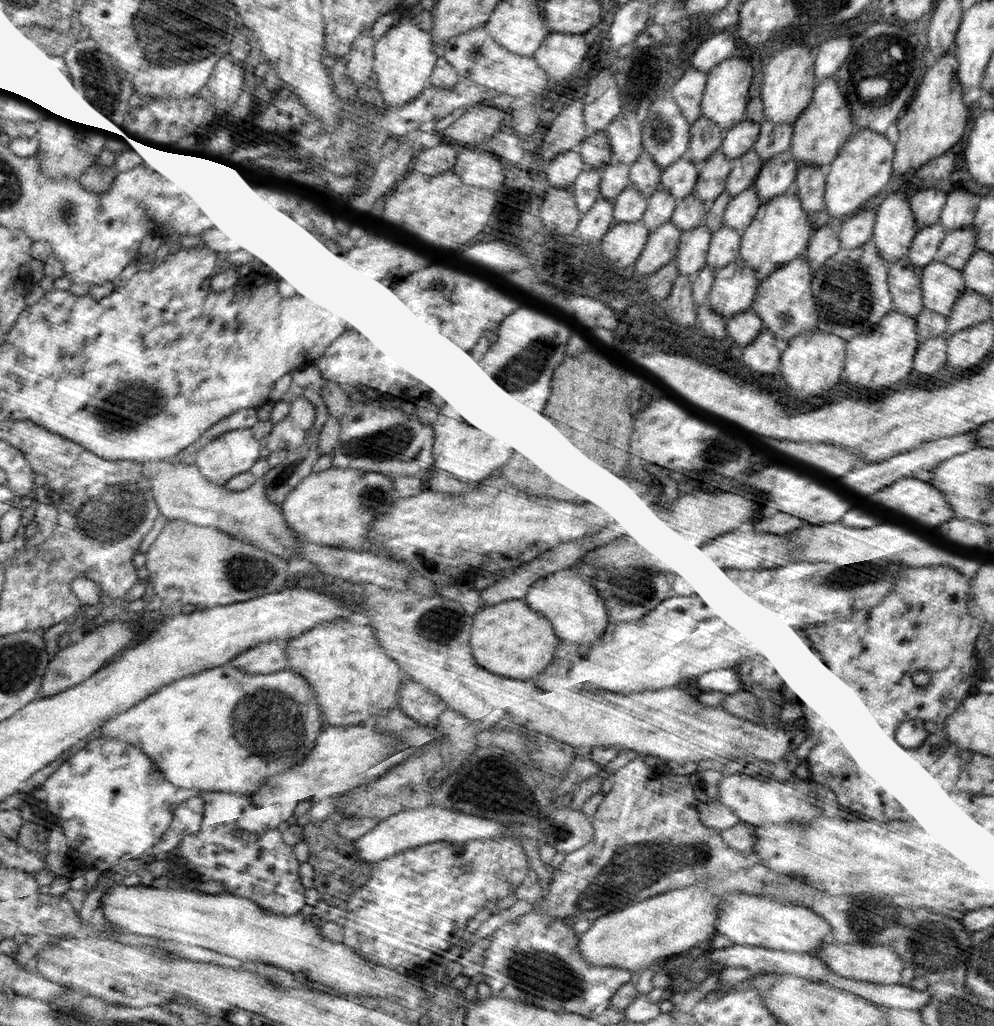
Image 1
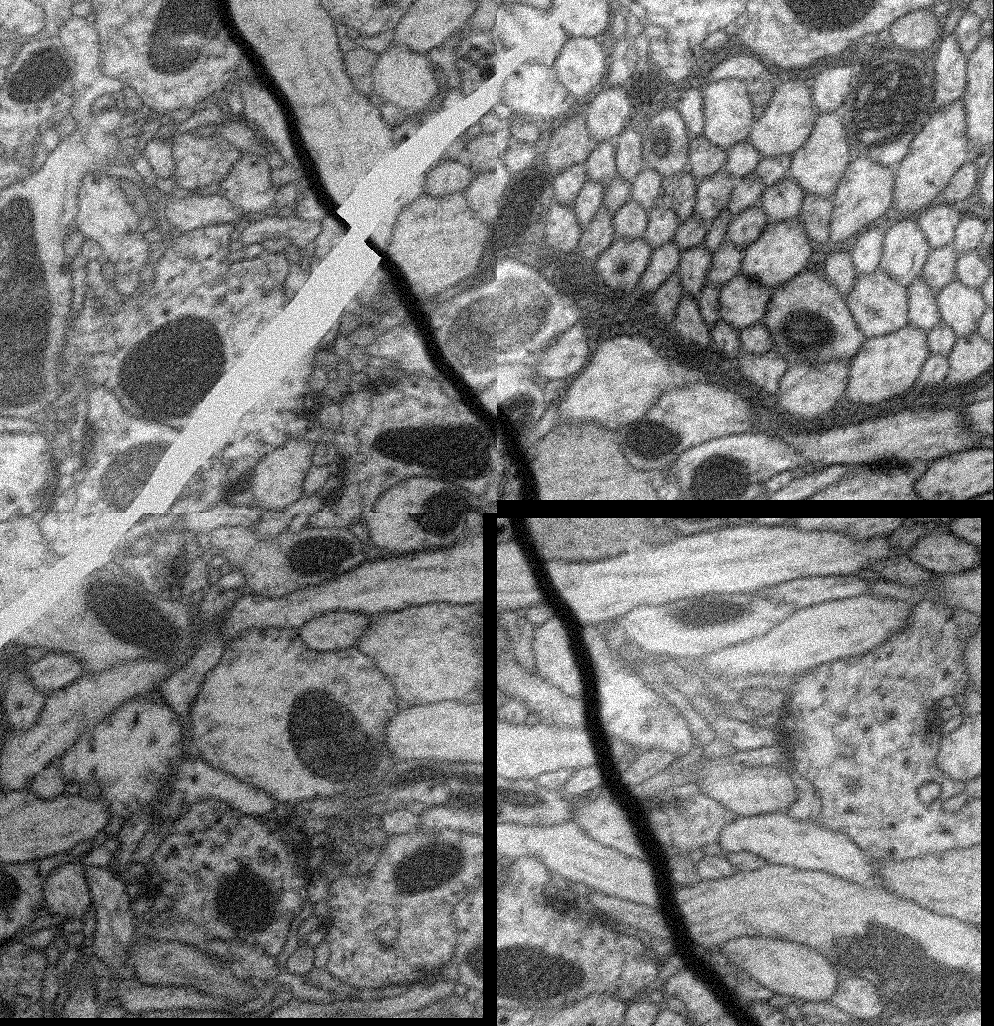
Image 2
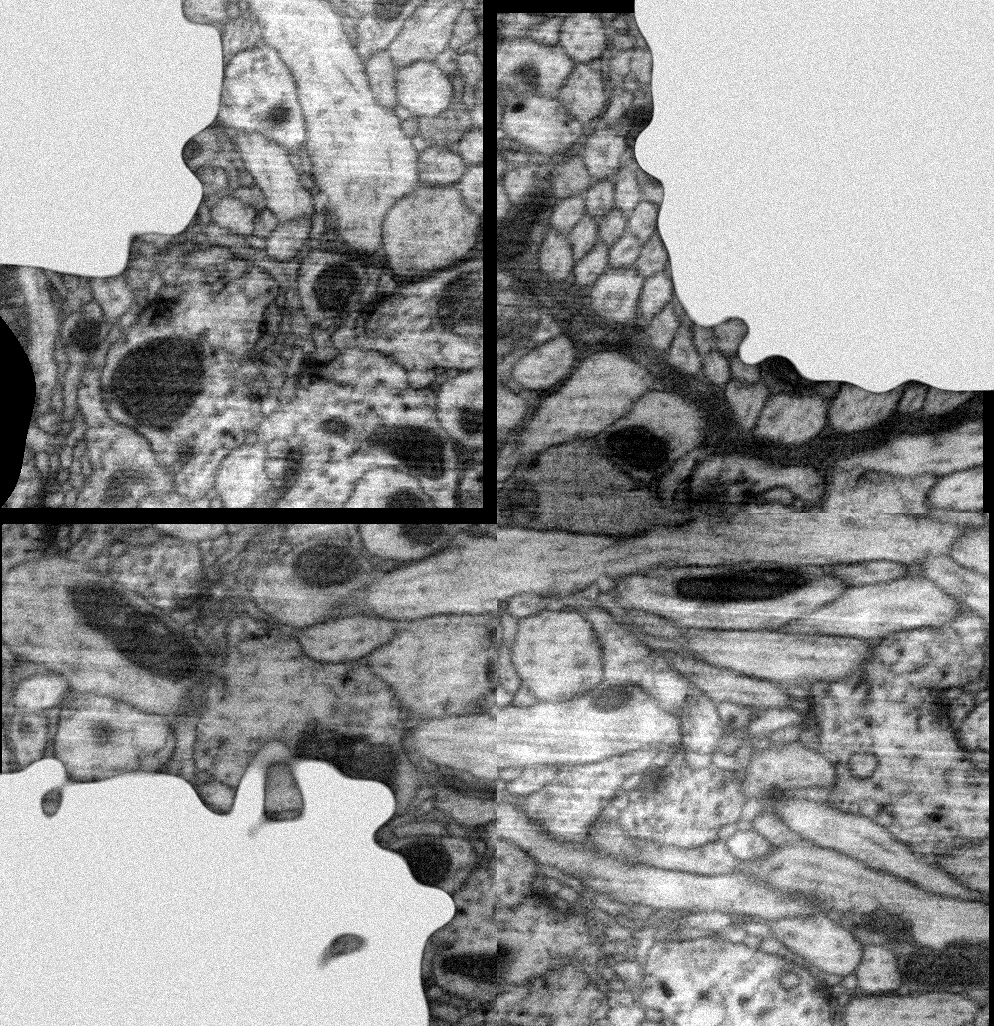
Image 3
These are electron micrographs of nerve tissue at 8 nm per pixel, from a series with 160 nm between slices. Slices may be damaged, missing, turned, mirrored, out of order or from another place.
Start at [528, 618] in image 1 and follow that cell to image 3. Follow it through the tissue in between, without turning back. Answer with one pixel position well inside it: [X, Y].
[557, 656]

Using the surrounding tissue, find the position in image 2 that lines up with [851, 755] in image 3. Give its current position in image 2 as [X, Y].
[840, 778]

